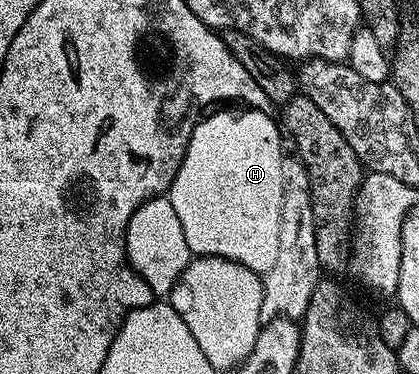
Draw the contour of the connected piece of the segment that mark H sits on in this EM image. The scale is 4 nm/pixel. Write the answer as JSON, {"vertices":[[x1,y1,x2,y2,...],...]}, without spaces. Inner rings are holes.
{"vertices":[[218,109,210,113,215,115,207,114,199,118,192,137,186,142,186,152,176,177,168,188,168,198,184,229,188,249,194,257,226,258,246,266,263,283,264,294,270,291,270,287,274,287,274,283,270,283,274,275,278,275,278,287,282,287,282,275,286,275,286,279,298,279,298,283,290,283,290,287,302,287,302,279,310,279,310,275,314,275,316,258,316,237,306,166,301,159,291,154,288,147,286,152,282,144,283,132,275,120,274,124,266,116,265,110,222,110,226,109]]}

